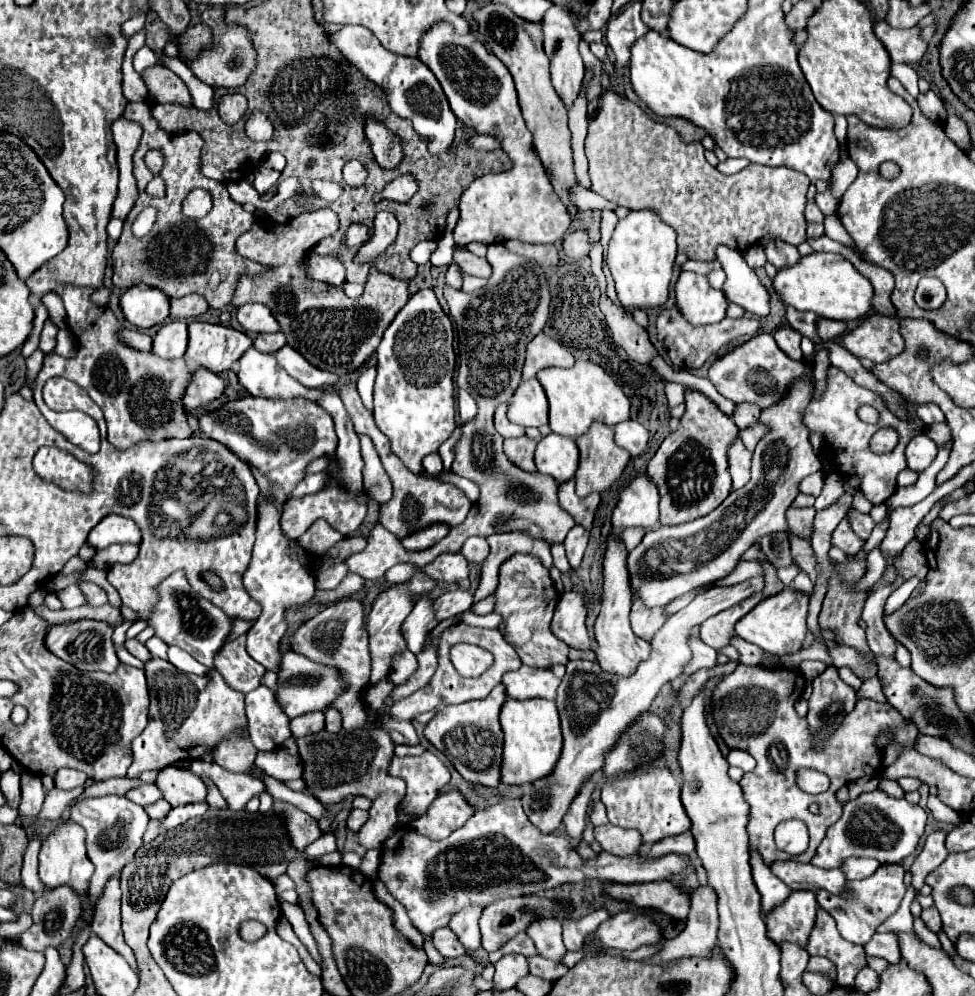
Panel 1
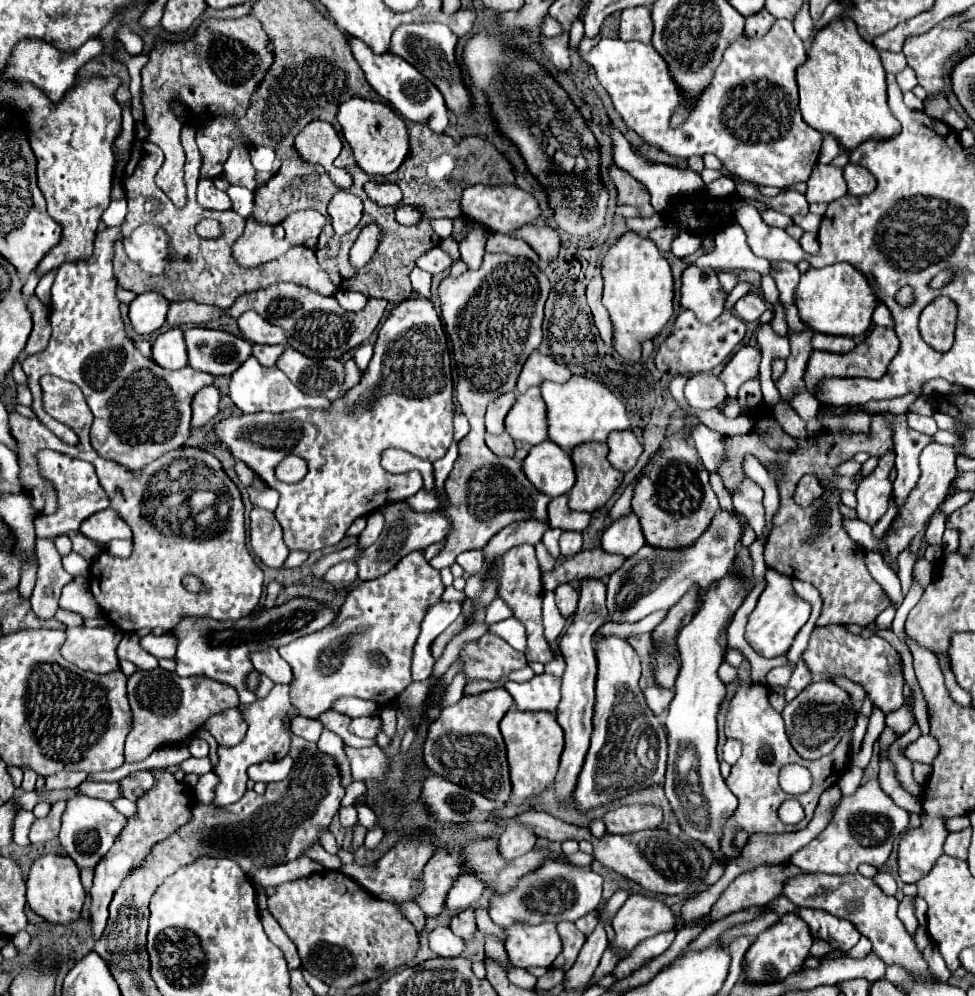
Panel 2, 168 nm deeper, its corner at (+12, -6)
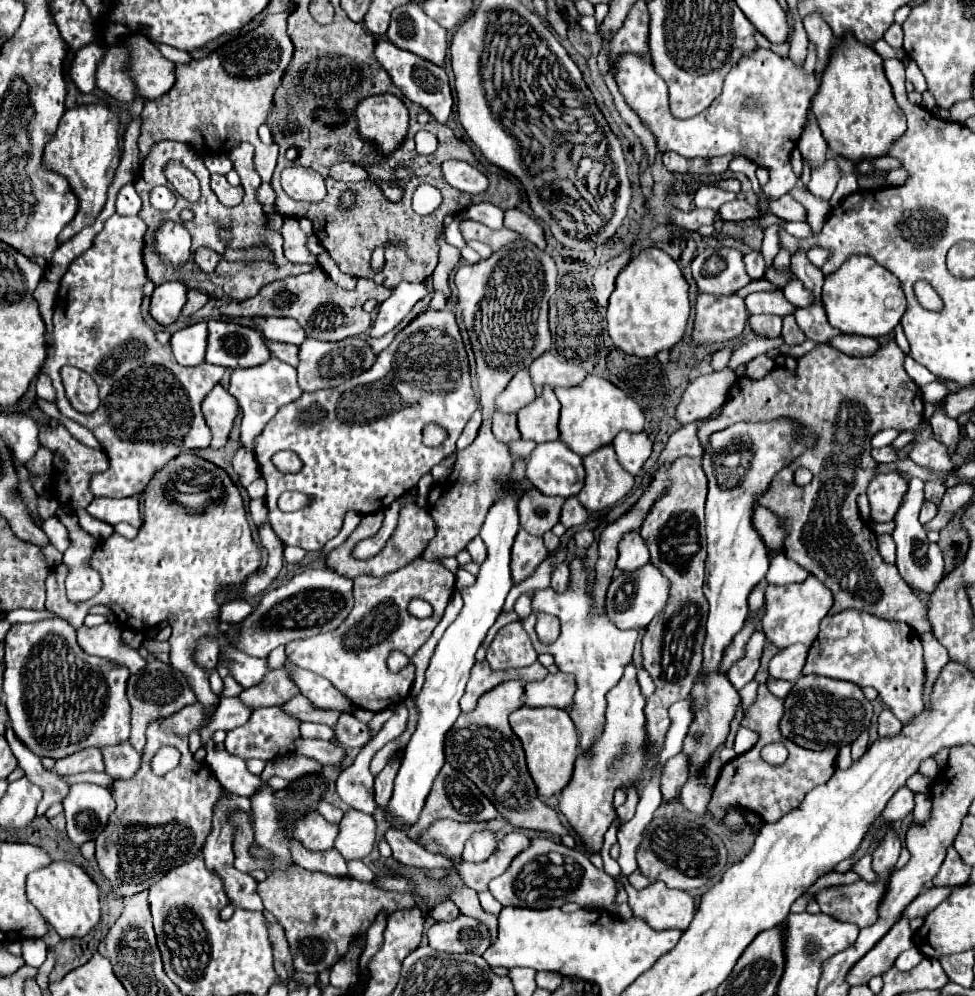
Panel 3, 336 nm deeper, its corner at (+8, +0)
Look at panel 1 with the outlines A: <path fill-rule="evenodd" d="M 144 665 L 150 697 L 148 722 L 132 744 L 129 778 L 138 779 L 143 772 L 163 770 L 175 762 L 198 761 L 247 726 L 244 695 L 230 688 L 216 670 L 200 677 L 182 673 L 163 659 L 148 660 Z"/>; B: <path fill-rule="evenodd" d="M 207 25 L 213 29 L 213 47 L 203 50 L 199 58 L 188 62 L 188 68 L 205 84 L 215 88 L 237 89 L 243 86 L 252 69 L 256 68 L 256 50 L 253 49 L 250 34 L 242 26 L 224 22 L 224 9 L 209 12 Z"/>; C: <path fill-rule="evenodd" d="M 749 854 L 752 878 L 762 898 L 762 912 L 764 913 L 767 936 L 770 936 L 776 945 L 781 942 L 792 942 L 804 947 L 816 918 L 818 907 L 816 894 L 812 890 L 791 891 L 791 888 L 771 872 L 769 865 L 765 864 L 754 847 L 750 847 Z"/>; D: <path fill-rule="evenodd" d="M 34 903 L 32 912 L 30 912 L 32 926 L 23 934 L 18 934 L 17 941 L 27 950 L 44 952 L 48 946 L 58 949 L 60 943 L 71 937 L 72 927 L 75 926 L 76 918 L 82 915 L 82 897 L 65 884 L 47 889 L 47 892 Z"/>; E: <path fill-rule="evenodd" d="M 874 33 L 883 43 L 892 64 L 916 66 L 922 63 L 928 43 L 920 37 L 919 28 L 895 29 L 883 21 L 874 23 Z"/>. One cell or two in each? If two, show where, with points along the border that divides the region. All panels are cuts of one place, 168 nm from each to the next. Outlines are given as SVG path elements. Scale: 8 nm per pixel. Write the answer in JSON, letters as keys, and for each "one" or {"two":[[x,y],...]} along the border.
{"A":"one","B":"one","C":{"two":[[792,891],[778,903],[764,913]]},"D":"one","E":"one"}

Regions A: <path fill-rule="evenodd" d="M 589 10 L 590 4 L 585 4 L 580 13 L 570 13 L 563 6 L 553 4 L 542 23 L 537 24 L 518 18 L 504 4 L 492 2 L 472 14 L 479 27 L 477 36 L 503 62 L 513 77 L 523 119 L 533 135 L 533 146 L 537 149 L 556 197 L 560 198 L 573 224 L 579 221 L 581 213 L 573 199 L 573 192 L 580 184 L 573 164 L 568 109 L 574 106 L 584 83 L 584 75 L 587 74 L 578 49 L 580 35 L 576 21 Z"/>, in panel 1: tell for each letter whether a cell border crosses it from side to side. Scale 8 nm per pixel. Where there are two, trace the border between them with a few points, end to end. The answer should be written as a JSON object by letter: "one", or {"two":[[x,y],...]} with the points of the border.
{"A":{"two":[[542,23],[542,45],[549,61],[550,82],[562,104],[567,109]]}}

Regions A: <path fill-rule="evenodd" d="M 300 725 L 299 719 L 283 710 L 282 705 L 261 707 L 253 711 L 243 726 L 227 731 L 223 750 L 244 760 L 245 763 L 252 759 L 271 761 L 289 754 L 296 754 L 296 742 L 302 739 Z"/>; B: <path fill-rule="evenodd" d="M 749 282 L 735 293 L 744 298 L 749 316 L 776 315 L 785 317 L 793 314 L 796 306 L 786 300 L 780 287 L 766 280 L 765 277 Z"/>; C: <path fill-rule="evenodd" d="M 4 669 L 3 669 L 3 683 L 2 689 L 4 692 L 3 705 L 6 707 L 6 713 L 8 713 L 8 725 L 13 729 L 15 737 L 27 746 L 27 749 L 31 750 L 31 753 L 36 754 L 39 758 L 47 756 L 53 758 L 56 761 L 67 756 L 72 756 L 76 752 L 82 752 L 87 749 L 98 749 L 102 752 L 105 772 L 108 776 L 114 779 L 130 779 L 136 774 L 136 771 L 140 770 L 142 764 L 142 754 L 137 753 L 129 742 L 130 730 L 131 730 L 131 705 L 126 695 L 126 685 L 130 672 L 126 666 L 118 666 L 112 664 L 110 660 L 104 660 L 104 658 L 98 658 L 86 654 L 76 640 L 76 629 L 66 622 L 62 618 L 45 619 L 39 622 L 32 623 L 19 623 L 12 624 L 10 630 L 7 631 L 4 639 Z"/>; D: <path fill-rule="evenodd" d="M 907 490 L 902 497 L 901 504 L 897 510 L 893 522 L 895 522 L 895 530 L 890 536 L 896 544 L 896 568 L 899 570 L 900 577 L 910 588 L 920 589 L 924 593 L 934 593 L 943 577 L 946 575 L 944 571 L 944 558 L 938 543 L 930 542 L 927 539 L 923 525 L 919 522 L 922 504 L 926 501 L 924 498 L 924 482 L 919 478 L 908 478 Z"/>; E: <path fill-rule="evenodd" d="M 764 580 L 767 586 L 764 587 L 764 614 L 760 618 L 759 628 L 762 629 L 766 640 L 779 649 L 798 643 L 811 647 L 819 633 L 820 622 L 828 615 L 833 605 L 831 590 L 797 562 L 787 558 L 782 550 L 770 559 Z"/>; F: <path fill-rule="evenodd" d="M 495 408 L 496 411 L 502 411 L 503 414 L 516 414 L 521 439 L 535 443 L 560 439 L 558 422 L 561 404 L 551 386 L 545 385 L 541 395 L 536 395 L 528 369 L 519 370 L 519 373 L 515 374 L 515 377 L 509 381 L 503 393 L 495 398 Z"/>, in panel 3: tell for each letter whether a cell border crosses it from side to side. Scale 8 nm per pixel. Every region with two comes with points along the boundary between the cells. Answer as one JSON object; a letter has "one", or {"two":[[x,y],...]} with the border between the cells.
{"A":"one","B":{"two":[[779,289],[774,291],[754,291],[744,298]]},"C":{"two":[[128,741],[109,745],[99,750]]},"D":"one","E":{"two":[[809,575],[799,582],[767,584]]},"F":{"two":[[536,395],[533,401],[528,402],[515,413]]}}

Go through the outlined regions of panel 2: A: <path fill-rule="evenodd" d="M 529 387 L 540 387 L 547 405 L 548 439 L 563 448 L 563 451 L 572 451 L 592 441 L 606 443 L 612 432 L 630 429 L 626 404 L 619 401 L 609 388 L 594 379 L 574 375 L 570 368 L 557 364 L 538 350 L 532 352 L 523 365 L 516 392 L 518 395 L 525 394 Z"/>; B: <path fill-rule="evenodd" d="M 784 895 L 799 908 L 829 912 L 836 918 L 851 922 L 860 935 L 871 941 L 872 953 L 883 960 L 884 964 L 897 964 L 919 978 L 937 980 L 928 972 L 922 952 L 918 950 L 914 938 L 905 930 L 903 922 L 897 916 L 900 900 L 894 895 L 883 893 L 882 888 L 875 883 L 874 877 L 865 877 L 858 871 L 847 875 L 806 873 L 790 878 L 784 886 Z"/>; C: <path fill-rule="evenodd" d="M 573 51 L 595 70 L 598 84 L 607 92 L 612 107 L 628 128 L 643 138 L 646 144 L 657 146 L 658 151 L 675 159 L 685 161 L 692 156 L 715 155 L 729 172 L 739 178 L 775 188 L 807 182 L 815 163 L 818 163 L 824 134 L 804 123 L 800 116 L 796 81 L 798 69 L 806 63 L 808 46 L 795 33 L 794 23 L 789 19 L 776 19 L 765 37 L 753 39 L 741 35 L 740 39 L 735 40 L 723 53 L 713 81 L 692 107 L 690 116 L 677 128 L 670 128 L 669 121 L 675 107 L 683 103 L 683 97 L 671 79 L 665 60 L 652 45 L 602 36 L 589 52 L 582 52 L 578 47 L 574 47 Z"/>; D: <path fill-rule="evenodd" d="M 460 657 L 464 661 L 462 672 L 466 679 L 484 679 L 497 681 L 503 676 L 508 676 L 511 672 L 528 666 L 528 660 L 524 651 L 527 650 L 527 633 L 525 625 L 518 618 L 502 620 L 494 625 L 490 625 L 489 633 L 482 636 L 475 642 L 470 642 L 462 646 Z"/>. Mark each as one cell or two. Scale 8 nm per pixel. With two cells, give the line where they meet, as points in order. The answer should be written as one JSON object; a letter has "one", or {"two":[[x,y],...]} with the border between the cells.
{"A":{"two":[[574,375],[563,383],[546,380],[540,387]]},"B":"one","C":"one","D":{"two":[[489,633],[497,633],[512,647],[523,652]]}}

